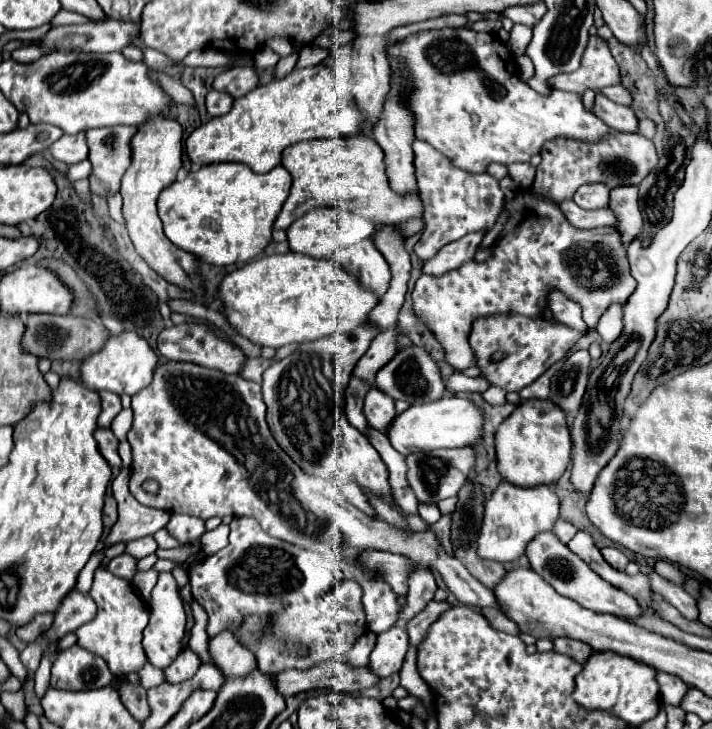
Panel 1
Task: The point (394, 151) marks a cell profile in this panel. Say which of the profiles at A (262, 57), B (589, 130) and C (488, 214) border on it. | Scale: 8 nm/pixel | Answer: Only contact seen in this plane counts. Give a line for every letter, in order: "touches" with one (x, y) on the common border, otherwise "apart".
A: apart
B: touches (411, 113)
C: touches (413, 166)

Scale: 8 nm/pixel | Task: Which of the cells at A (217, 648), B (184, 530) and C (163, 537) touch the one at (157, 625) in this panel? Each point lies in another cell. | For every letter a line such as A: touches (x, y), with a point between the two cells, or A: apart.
A: apart
B: apart
C: apart

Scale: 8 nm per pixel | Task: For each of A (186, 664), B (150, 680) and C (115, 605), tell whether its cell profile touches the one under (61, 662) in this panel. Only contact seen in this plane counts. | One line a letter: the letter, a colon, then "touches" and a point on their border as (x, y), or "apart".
A: apart
B: apart
C: touches (98, 656)

